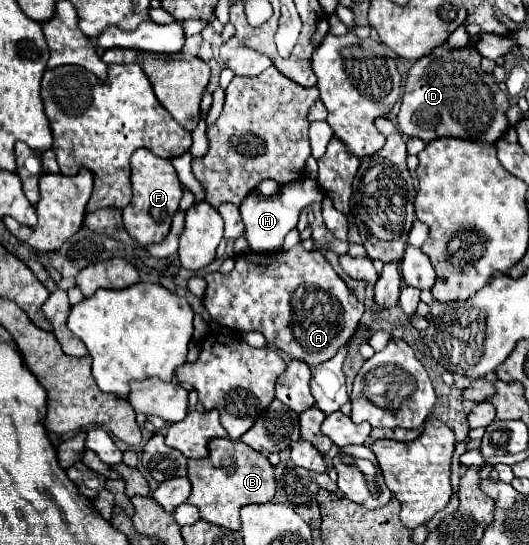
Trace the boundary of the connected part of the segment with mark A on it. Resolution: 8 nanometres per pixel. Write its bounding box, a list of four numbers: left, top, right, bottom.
[203,243,365,367]

